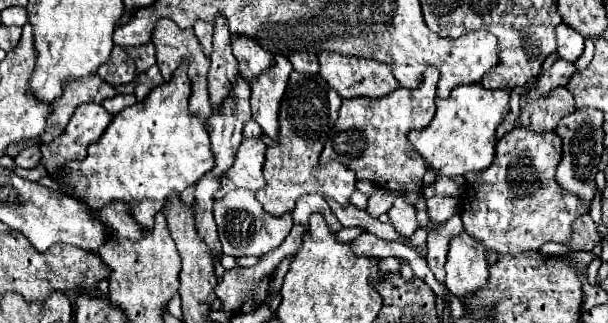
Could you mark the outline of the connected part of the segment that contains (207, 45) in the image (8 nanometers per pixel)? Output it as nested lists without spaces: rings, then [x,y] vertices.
[[[198,20],[198,24],[194,24],[194,34],[196,34],[198,42],[202,44],[204,54],[210,56],[210,52],[212,52],[212,24]]]

